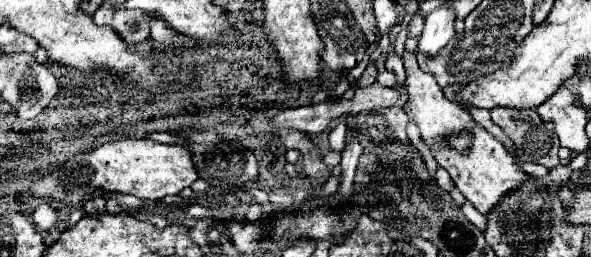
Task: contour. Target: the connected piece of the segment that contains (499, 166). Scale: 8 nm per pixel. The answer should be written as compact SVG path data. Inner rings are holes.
M405 51L403 55L405 61L405 71L407 71L407 93L409 93L409 103L403 107L405 113L417 123L423 141L427 143L427 147L431 149L431 155L435 157L435 161L449 171L453 183L459 187L459 191L463 193L463 197L467 201L471 201L475 205L475 209L479 213L489 213L491 207L509 191L513 191L523 179L527 179L529 175L523 173L517 163L513 161L513 157L505 151L505 147L501 145L501 141L497 141L493 135L489 135L481 125L477 125L469 111L461 109L457 103L449 101L441 87L437 85L435 77L429 73L423 73L417 65L417 59L413 53ZM467 135L471 139L471 147L469 151L461 153L457 149L453 149L451 141L453 137L461 137Z

